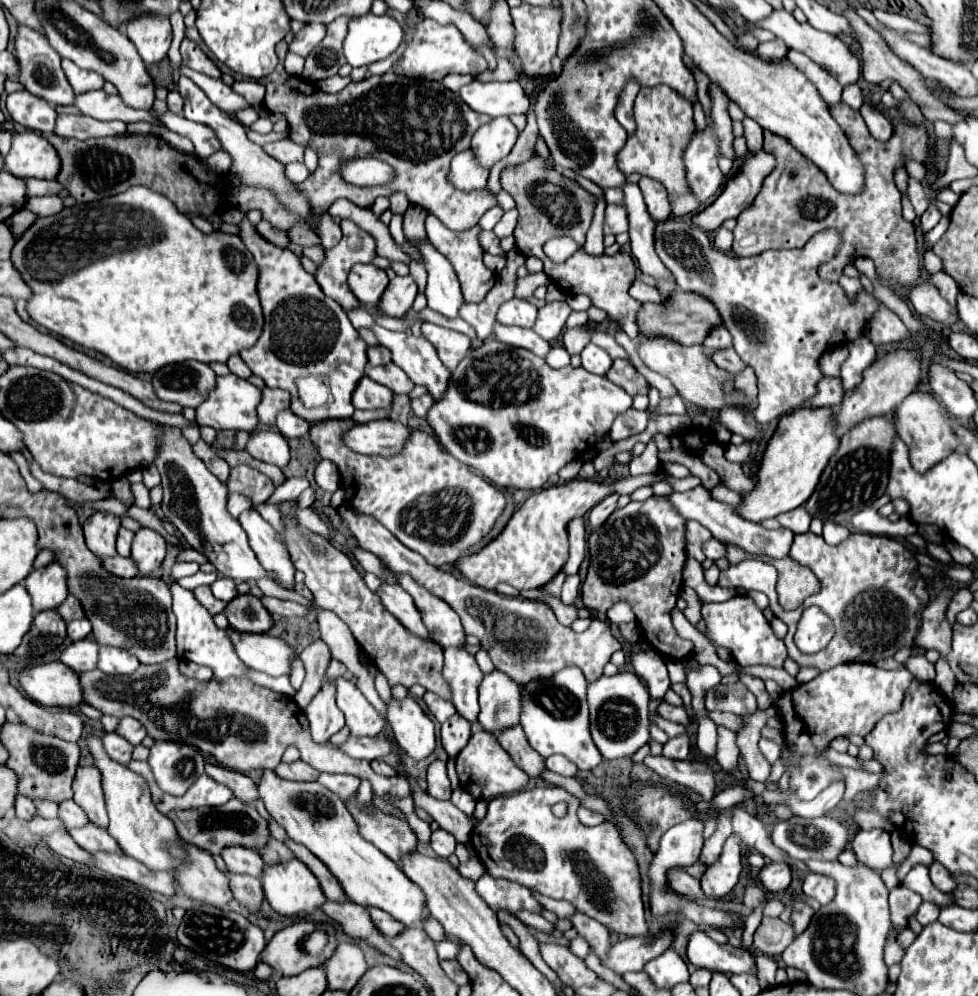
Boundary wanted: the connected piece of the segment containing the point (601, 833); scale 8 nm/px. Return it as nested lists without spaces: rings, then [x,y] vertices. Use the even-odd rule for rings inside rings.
[[[537,784],[533,788],[495,796],[489,800],[487,816],[481,822],[475,822],[471,832],[471,842],[477,850],[479,860],[485,864],[487,872],[493,878],[507,878],[511,882],[523,884],[527,888],[537,888],[541,894],[551,896],[555,900],[567,900],[583,914],[599,920],[611,932],[619,936],[635,936],[635,938],[651,938],[653,932],[645,922],[643,900],[641,900],[641,880],[637,862],[621,840],[619,830],[613,822],[605,820],[599,826],[583,826],[575,814],[575,798],[559,786]],[[565,802],[567,814],[557,818],[551,810],[553,804]]]

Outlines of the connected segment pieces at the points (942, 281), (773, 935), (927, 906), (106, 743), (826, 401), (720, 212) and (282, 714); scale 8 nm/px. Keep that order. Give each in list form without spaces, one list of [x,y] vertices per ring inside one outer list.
[[[937,272],[937,274],[931,276],[931,284],[935,284],[939,288],[939,292],[941,292],[941,296],[945,300],[949,300],[951,304],[955,304],[959,288],[957,288],[957,284],[955,284],[955,280],[951,276],[947,276],[945,272]]]
[[[763,918],[755,932],[753,946],[763,954],[777,958],[793,942],[793,938],[795,934],[791,924],[785,924],[779,918]]]
[[[922,902],[918,908],[917,914],[915,913],[916,920],[922,925],[926,926],[938,919],[940,914],[940,909],[936,905],[930,902]]]
[[[111,732],[111,734],[105,734],[101,740],[103,740],[103,748],[111,760],[115,760],[119,764],[127,764],[131,760],[133,746],[129,742],[125,742],[121,736]]]
[[[823,378],[817,384],[817,394],[811,398],[811,406],[829,406],[837,408],[843,400],[841,382],[837,378]]]
[[[759,150],[757,154],[749,154],[749,158],[745,160],[745,164],[741,166],[739,174],[733,176],[727,184],[725,184],[725,190],[719,194],[719,198],[707,206],[703,212],[699,212],[697,216],[693,216],[693,224],[697,224],[701,230],[705,232],[713,232],[717,230],[725,220],[729,218],[737,218],[745,208],[749,208],[755,200],[755,196],[761,192],[761,186],[763,186],[763,180],[773,172],[775,168],[775,156],[771,152],[765,152],[765,150]]]
[[[177,660],[149,666],[141,664],[131,676],[109,676],[101,670],[79,672],[79,680],[83,700],[93,708],[117,718],[133,716],[147,728],[147,736],[153,740],[171,740],[195,746],[201,752],[211,754],[219,766],[229,770],[243,774],[251,770],[273,770],[281,762],[285,748],[295,744],[301,752],[301,760],[319,772],[367,778],[377,796],[389,794],[393,802],[411,794],[403,776],[377,776],[371,770],[369,760],[353,760],[331,742],[313,744],[309,740],[309,722],[305,720],[303,710],[297,708],[295,700],[281,698],[269,688],[245,684],[245,680],[199,682],[183,676],[177,668]]]

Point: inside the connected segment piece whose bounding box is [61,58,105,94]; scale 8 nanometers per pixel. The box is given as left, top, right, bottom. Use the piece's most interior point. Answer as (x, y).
(82, 80)

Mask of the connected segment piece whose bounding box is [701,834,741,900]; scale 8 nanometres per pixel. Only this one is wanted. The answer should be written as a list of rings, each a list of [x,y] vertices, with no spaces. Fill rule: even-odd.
[[[731,834],[723,844],[723,852],[721,852],[719,860],[715,864],[711,864],[701,878],[701,888],[703,888],[705,896],[711,896],[717,900],[717,898],[729,894],[737,886],[739,850],[741,850],[741,838],[737,834]]]

